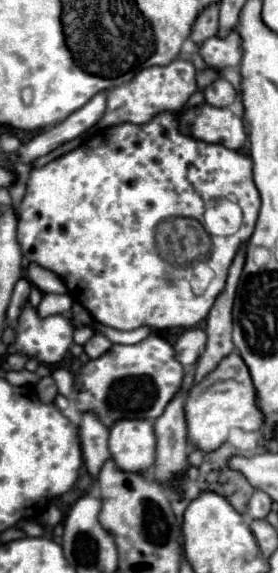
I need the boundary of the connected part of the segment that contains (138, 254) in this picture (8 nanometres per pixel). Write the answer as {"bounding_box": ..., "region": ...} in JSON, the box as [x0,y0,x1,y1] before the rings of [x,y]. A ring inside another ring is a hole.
{"bounding_box":[17,110,261,336],"region":[[[167,110],[167,112],[159,112],[155,114],[149,122],[145,124],[117,124],[117,126],[111,126],[111,128],[105,128],[101,132],[97,132],[91,140],[87,140],[85,144],[81,144],[79,148],[55,158],[53,162],[41,166],[41,168],[35,168],[31,170],[31,176],[29,176],[29,182],[27,182],[27,192],[25,192],[25,198],[21,202],[21,220],[19,220],[19,228],[17,228],[17,236],[19,236],[19,244],[21,244],[21,250],[23,254],[41,264],[43,268],[55,272],[63,284],[67,286],[67,292],[69,296],[79,302],[91,316],[93,320],[97,320],[99,324],[105,324],[109,328],[115,328],[115,330],[135,330],[135,328],[141,328],[141,326],[149,326],[153,332],[157,334],[163,334],[163,336],[177,336],[181,334],[183,330],[189,330],[193,326],[197,326],[199,322],[203,322],[217,296],[223,292],[225,288],[225,280],[227,280],[227,272],[229,272],[229,266],[235,258],[235,254],[239,252],[241,246],[245,246],[255,230],[255,224],[257,224],[257,214],[259,214],[259,204],[261,204],[261,196],[259,196],[259,190],[253,182],[253,174],[251,174],[251,168],[253,168],[253,162],[249,156],[245,154],[239,154],[235,150],[229,150],[221,144],[203,144],[203,140],[191,140],[191,136],[187,136],[185,132],[179,132],[179,120],[175,120],[175,116],[179,116],[181,110]],[[213,200],[229,200],[229,202],[235,202],[241,206],[243,210],[243,222],[239,226],[239,230],[231,236],[213,236],[213,250],[211,250],[211,256],[209,256],[209,266],[215,270],[215,278],[211,280],[211,284],[207,286],[207,292],[201,294],[201,296],[195,296],[191,292],[191,286],[189,286],[189,276],[191,276],[191,268],[189,266],[173,266],[169,264],[167,260],[163,260],[155,248],[155,228],[159,224],[159,214],[179,214],[179,216],[189,216],[189,218],[197,218],[201,220],[203,218],[203,212],[207,210],[207,206],[213,202]]]}

